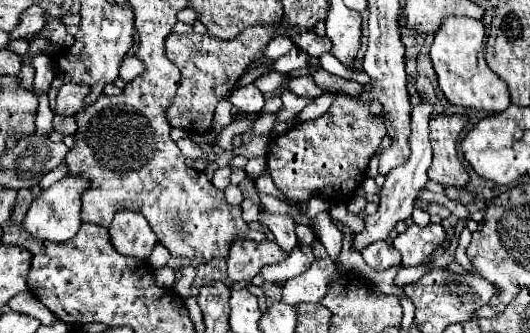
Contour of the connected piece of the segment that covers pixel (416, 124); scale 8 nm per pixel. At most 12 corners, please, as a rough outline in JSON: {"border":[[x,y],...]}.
{"border":[[433,105],[411,109],[411,155],[387,173],[381,205],[363,217],[353,251],[387,239],[411,217],[429,179]]}

